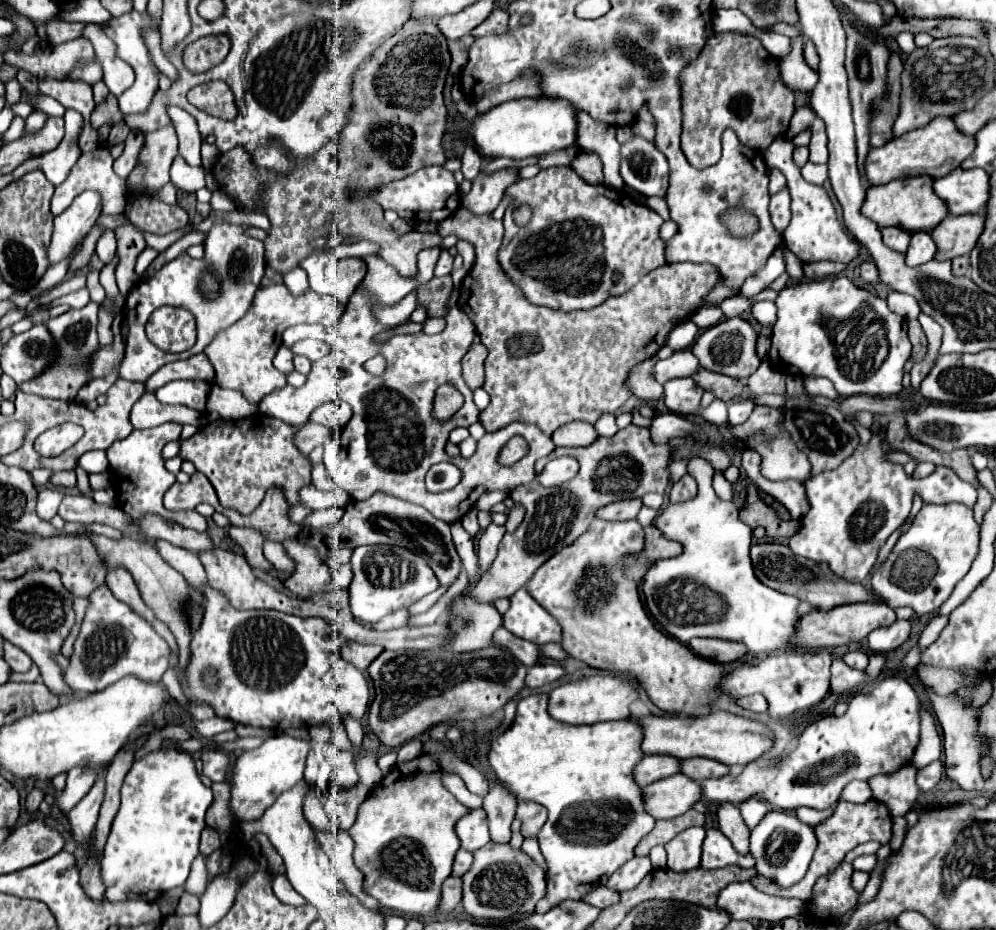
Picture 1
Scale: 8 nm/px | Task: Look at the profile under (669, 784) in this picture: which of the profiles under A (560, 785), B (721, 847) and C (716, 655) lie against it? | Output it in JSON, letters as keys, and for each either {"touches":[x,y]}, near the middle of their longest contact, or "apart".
{"A":{"touches":[643,806]},"B":"apart","C":"apart"}

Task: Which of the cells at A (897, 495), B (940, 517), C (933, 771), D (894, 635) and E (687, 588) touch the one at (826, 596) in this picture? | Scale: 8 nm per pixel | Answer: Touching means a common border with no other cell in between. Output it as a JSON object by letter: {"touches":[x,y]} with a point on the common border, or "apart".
{"A":{"touches":[821,562]},"B":{"touches":[874,594]},"C":"apart","D":"apart","E":{"touches":[764,583]}}

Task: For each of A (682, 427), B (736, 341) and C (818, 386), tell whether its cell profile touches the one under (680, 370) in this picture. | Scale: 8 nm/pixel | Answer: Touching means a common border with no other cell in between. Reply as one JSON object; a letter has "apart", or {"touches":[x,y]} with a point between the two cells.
{"A":"apart","B":{"touches":[695,357]},"C":"apart"}

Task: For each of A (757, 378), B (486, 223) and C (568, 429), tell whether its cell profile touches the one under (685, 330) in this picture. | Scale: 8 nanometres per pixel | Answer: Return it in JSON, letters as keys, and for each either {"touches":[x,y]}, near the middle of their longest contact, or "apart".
{"A":"apart","B":{"touches":[674,327]},"C":"apart"}

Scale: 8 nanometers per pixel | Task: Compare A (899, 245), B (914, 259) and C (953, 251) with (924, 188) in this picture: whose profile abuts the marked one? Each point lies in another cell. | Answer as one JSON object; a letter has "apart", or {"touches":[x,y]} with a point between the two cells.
{"A":{"touches":[897,227]},"B":{"touches":[920,231]},"C":{"touches":[939,223]}}

